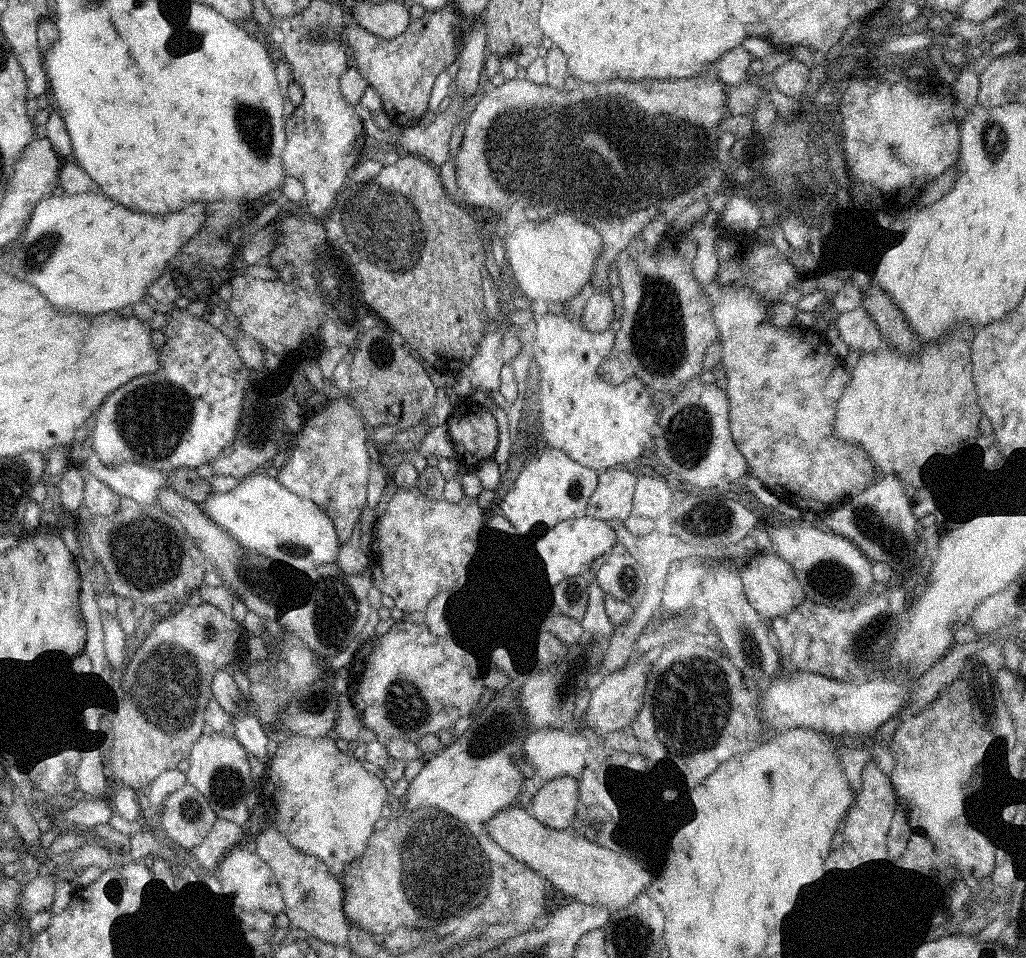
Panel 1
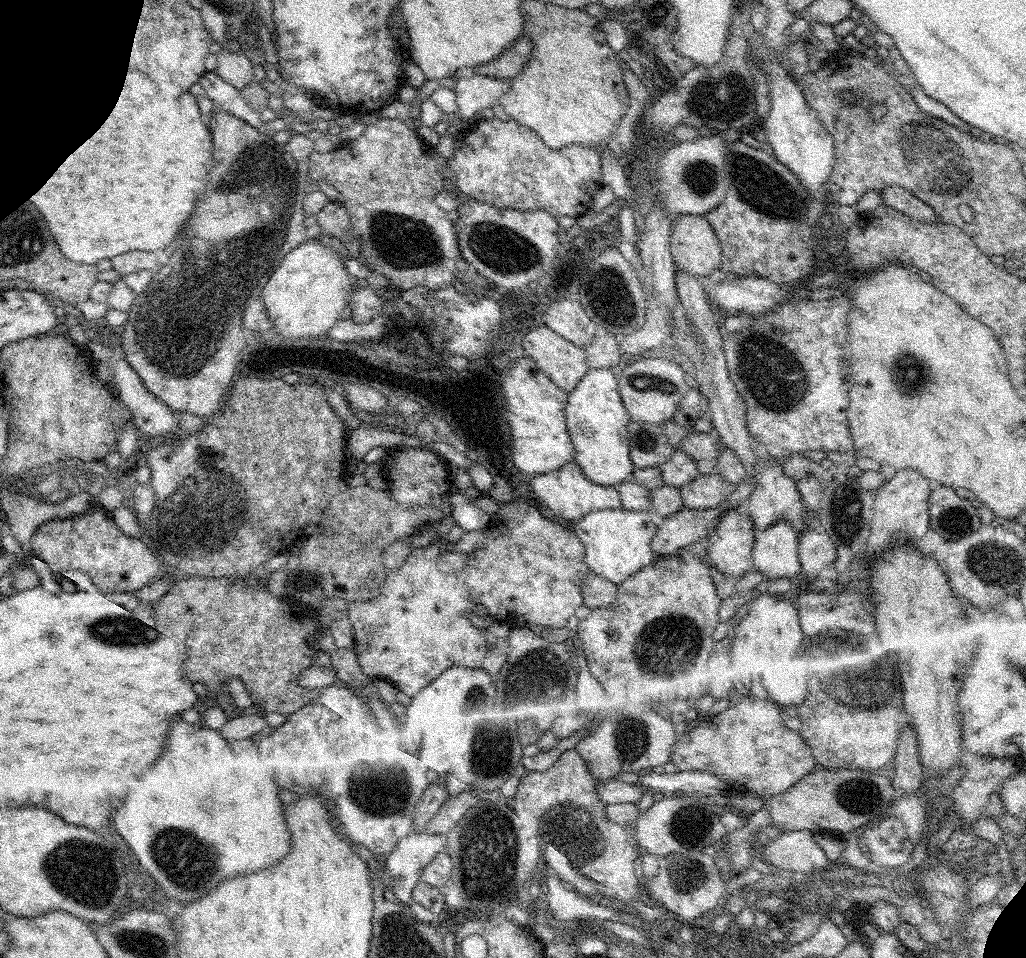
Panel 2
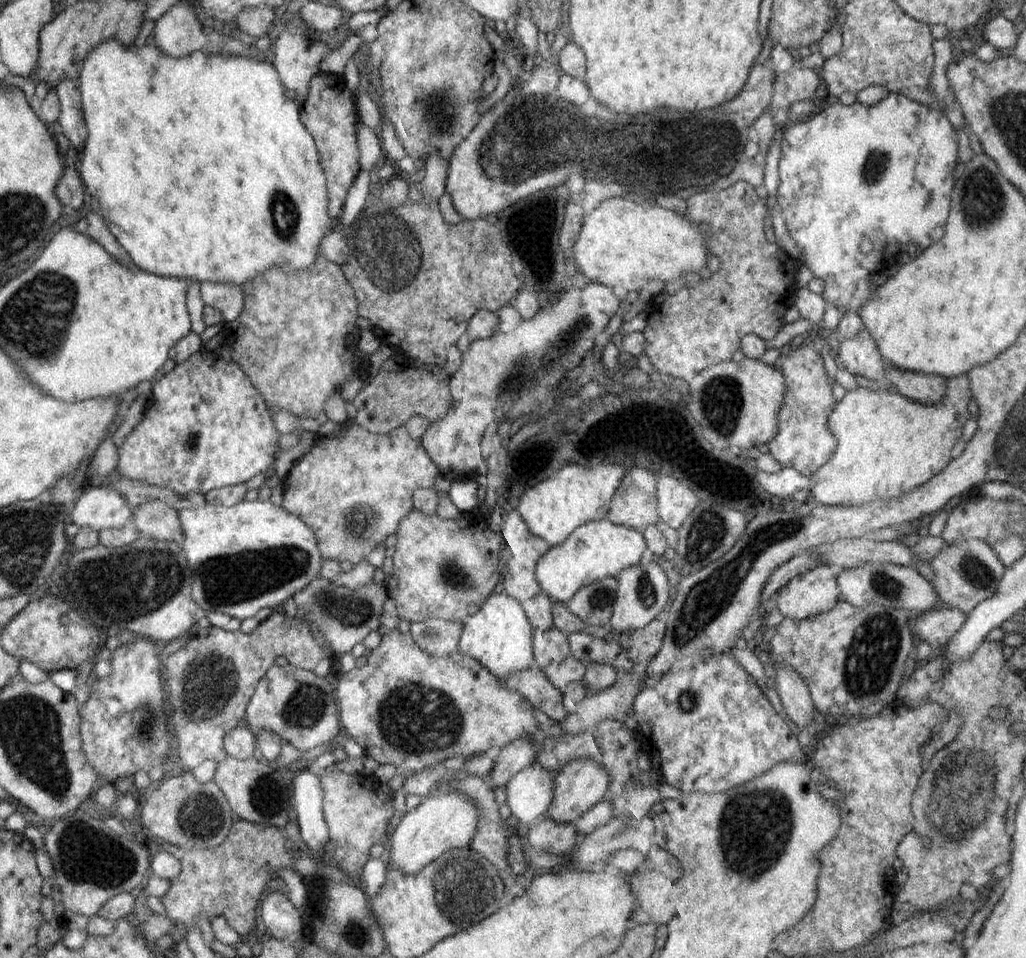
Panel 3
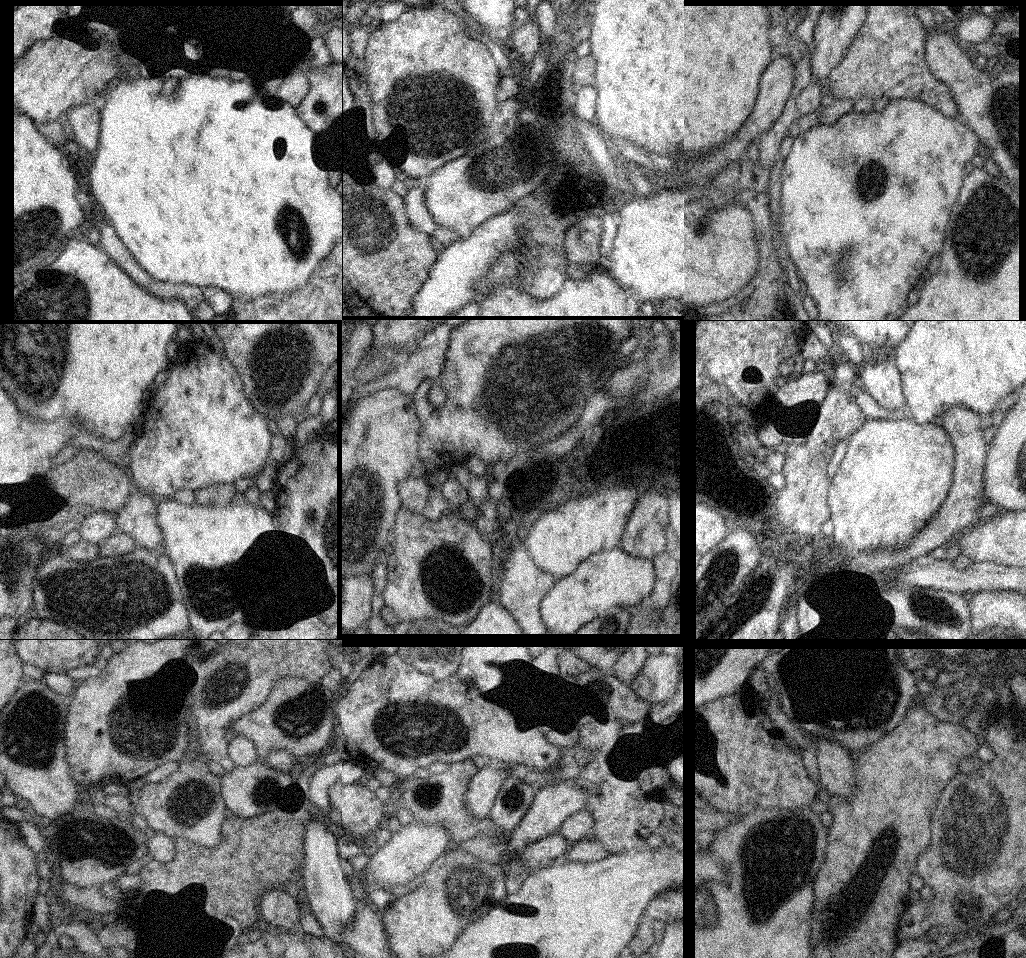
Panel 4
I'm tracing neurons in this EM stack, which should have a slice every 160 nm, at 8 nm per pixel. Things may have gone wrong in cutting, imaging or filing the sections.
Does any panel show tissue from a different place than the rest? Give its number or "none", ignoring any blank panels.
none

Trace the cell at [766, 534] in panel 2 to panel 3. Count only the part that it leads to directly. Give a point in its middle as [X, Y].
[531, 794]

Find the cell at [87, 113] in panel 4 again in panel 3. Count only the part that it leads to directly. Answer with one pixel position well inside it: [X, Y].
[71, 119]

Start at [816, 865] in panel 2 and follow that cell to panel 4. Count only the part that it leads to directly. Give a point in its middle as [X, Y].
[279, 910]

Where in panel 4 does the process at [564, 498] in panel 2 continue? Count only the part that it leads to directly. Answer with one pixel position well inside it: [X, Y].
[523, 588]

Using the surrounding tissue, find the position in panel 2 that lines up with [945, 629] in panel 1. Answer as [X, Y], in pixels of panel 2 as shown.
[749, 104]

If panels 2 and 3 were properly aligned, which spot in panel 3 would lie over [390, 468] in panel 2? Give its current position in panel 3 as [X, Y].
[464, 374]

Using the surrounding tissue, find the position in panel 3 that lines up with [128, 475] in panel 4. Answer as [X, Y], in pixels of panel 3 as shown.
[131, 475]

